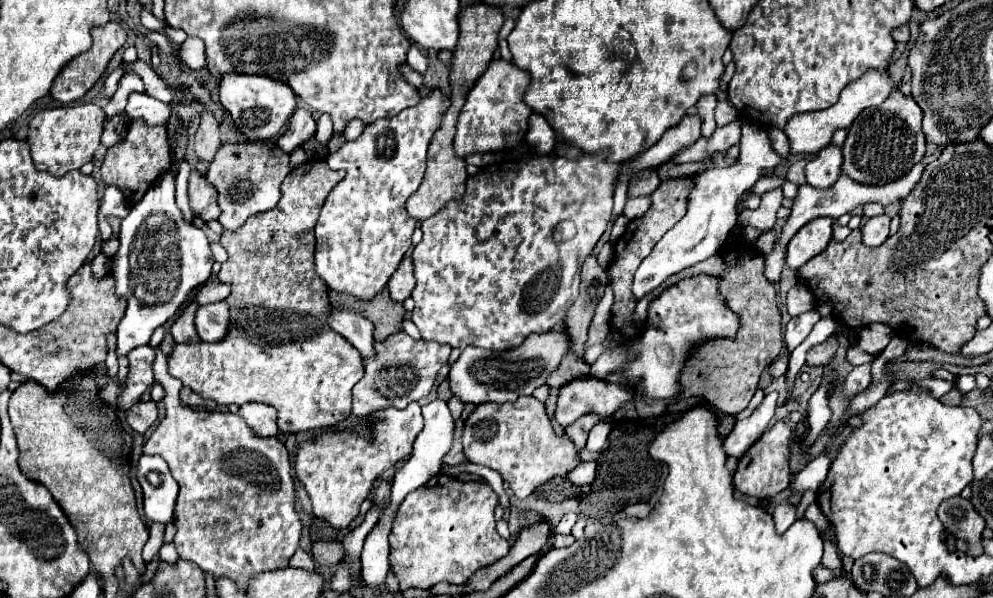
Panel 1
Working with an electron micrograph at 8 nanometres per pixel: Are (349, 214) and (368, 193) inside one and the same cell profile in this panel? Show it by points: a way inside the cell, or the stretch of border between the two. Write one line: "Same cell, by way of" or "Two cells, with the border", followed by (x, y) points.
Same cell, by way of (361, 206)

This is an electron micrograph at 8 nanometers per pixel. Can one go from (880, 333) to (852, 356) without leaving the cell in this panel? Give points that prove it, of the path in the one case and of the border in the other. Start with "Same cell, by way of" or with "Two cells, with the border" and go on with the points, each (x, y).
Two cells, with the border (853, 346), (858, 348), (858, 350), (863, 350), (875, 355)

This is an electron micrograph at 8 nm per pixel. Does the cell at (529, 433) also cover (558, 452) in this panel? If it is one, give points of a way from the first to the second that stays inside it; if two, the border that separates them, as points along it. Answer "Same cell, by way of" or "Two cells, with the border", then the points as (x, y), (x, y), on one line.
Same cell, by way of (547, 439)

